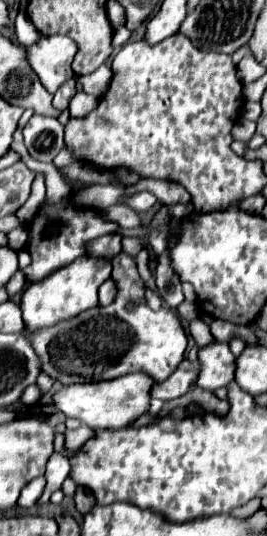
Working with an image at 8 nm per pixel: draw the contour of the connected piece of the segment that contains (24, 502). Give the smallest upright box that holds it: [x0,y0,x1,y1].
[17,476,46,509]

